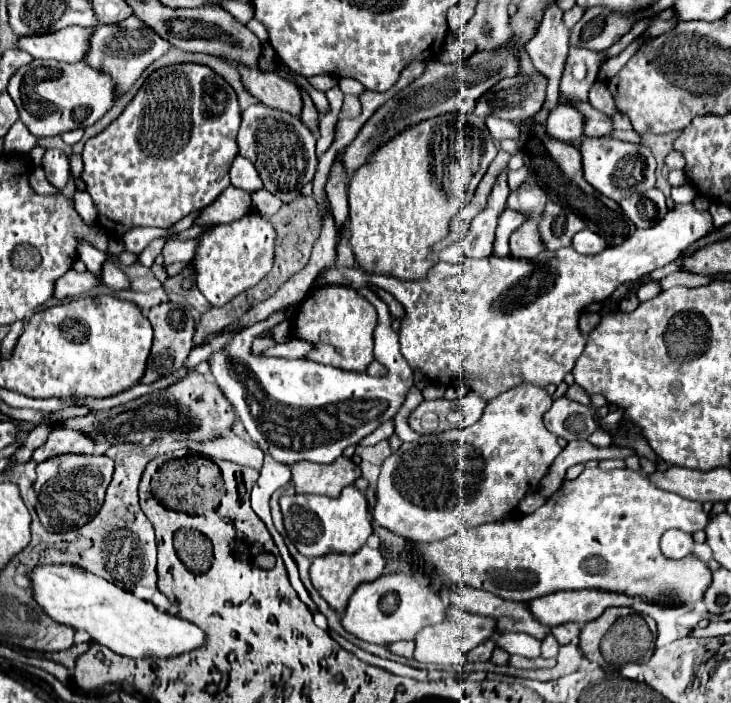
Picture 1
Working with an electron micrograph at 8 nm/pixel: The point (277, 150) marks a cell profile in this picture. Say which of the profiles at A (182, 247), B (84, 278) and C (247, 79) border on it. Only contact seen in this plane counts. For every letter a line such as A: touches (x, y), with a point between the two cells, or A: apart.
A: apart
B: apart
C: touches (278, 109)

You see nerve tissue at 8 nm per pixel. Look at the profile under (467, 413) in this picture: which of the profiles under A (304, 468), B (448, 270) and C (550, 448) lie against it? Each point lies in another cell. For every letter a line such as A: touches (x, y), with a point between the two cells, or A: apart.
A: apart
B: touches (479, 394)
C: touches (459, 427)

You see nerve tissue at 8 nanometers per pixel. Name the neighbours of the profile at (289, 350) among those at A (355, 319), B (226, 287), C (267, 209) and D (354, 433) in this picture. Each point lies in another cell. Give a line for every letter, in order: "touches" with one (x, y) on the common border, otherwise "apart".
A: touches (305, 341)
B: apart
C: apart
D: touches (280, 356)

